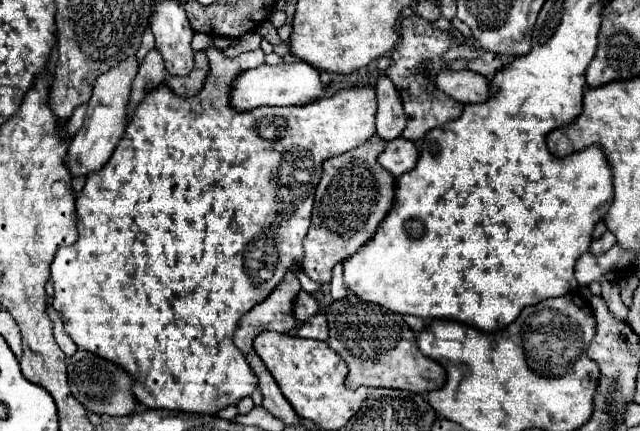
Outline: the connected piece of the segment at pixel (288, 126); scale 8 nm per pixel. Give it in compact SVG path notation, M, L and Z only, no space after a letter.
M207 49L205 53L211 63L211 73L199 95L183 99L177 97L165 85L153 89L137 107L111 159L103 165L101 171L91 173L85 179L85 187L81 189L75 201L77 219L79 219L77 221L79 239L71 247L61 249L61 263L53 263L51 279L55 283L53 307L63 319L65 333L69 333L69 337L79 349L99 355L125 369L133 377L133 393L137 403L141 403L147 409L217 415L221 409L229 405L237 405L241 399L251 397L257 387L257 377L253 377L253 371L249 369L243 353L233 345L233 333L239 325L239 319L247 311L251 311L257 303L265 301L271 295L271 291L277 287L277 283L283 279L283 275L289 271L289 267L295 261L303 259L301 243L311 225L311 207L313 207L315 187L321 177L321 165L325 159L331 159L353 147L359 147L361 143L365 143L375 135L375 113L377 113L375 87L377 87L377 79L385 73L381 73L379 69L369 71L359 85L351 89L341 89L329 99L317 99L311 103L311 107L259 107L253 111L237 113L235 109L229 107L231 83L237 79L241 71L263 65L265 53L261 49L255 49L235 59L227 59L221 53L221 49Z

